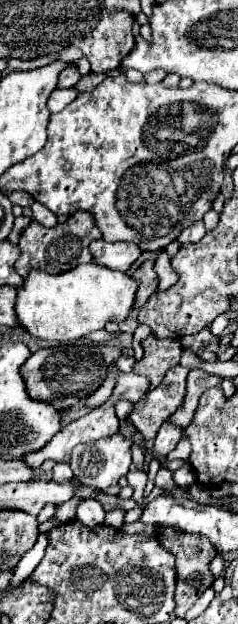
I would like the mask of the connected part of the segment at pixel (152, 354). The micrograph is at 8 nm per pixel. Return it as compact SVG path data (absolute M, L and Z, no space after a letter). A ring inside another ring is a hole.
M145 338L141 342L145 356L141 362L135 364L133 372L135 374L145 374L151 380L151 388L157 388L161 384L161 380L165 378L167 370L179 364L181 358L181 344L179 340L159 340L159 338Z

